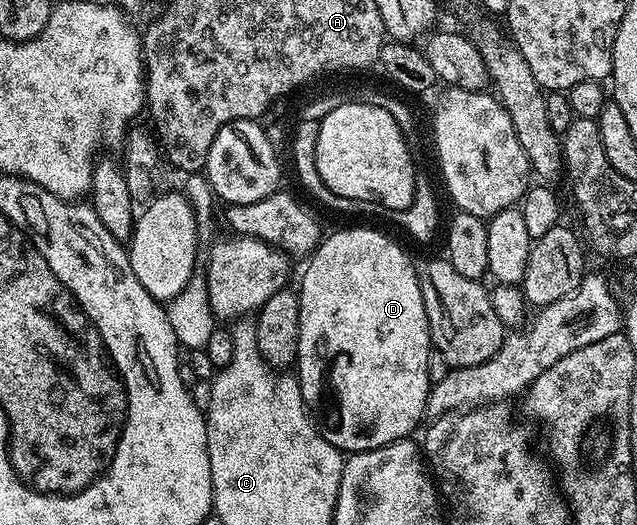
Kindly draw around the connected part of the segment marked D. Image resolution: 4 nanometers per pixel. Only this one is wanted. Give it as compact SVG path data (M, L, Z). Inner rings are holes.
M342 228L339 232L334 232L329 236L330 233L305 261L307 264L306 273L302 276L302 288L297 289L300 302L300 338L298 339L296 375L302 391L302 399L307 405L322 404L323 410L326 411L326 417L320 420L326 440L332 442L332 446L336 446L339 452L353 454L376 450L385 444L394 444L398 440L407 439L411 435L410 431L421 422L422 416L427 415L426 400L430 396L432 387L432 375L430 376L432 345L428 314L424 310L424 298L418 281L419 269L416 264L414 268L409 254L392 237L385 236L384 233L377 232L374 228Z

